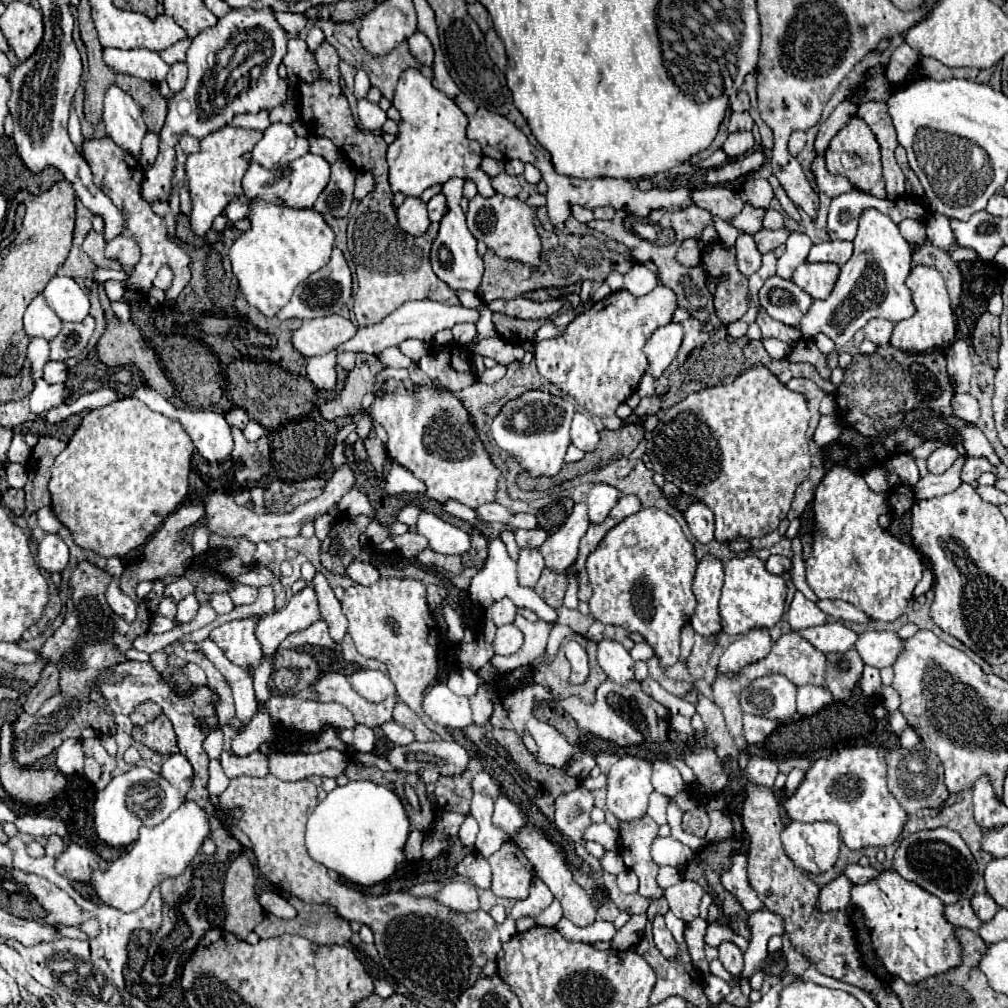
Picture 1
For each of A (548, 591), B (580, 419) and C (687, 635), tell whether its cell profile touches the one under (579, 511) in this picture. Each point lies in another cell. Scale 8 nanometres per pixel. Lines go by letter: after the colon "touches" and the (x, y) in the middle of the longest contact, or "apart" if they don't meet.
A: touches (555, 571)
B: apart
C: apart

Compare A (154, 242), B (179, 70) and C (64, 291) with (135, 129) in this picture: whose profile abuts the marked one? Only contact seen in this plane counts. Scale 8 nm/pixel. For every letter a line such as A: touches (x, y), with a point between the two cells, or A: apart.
A: touches (121, 148)
B: apart
C: apart

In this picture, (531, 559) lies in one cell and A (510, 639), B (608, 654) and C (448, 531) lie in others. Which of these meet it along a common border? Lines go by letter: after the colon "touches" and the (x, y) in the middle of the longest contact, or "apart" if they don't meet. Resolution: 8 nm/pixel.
A: apart
B: apart
C: apart

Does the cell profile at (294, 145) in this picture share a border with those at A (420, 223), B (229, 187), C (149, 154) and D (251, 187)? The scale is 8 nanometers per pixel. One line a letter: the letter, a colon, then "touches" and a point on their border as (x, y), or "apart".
A: apart
B: touches (253, 147)
C: apart
D: touches (279, 165)

